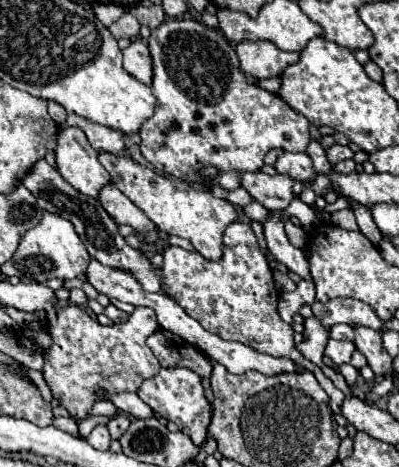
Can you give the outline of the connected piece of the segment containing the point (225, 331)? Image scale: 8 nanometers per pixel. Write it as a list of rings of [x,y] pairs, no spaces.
[[[233,222],[225,230],[223,238],[223,258],[211,262],[203,258],[199,252],[187,252],[183,248],[167,248],[163,258],[161,272],[161,288],[167,296],[171,296],[191,318],[197,318],[205,330],[217,334],[225,340],[243,342],[271,356],[289,356],[297,364],[309,368],[321,388],[331,398],[331,410],[340,426],[347,426],[347,420],[339,414],[341,402],[345,394],[335,388],[335,384],[321,372],[319,366],[303,358],[293,342],[293,328],[285,324],[277,312],[279,290],[273,280],[273,272],[257,244],[257,236],[249,224]]]

